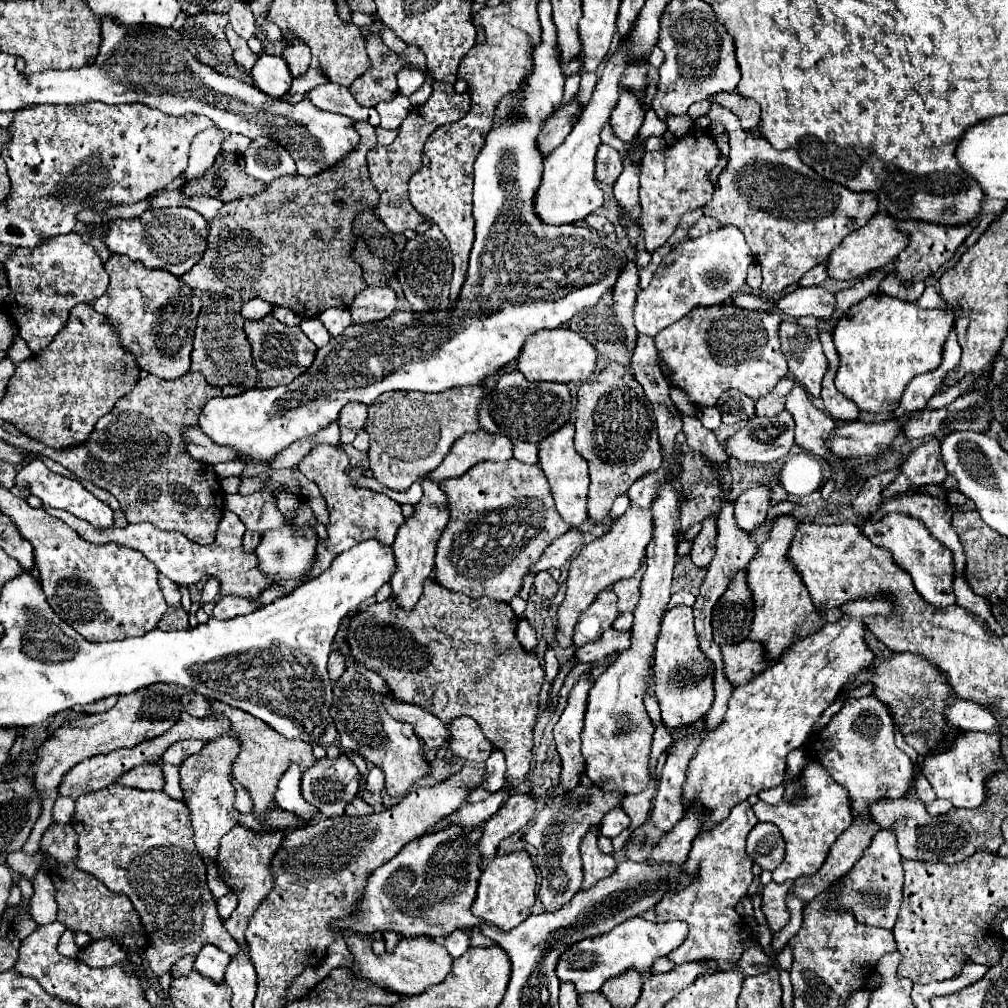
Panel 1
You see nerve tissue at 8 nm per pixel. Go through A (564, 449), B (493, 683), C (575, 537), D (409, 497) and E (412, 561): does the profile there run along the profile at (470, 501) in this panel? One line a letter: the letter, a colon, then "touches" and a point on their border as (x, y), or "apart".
A: touches (552, 496)
B: touches (467, 595)
C: touches (545, 547)
D: apart
E: touches (443, 529)

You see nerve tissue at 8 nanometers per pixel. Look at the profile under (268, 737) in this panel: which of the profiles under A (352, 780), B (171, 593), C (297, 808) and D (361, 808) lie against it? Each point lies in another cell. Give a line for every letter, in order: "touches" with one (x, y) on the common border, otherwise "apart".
A: touches (310, 766)
B: apart
C: touches (280, 778)
D: apart

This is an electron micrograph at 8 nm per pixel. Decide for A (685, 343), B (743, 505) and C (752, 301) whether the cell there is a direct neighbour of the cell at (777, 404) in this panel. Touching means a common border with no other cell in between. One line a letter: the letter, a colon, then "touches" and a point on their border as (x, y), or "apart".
A: touches (772, 388)
B: apart
C: apart

